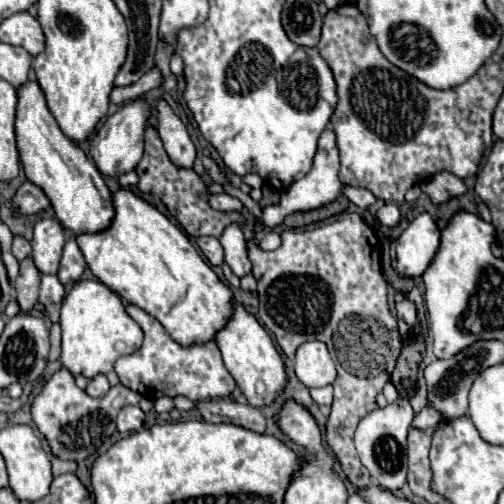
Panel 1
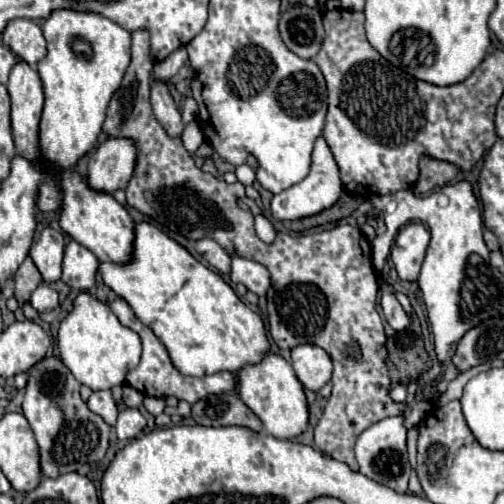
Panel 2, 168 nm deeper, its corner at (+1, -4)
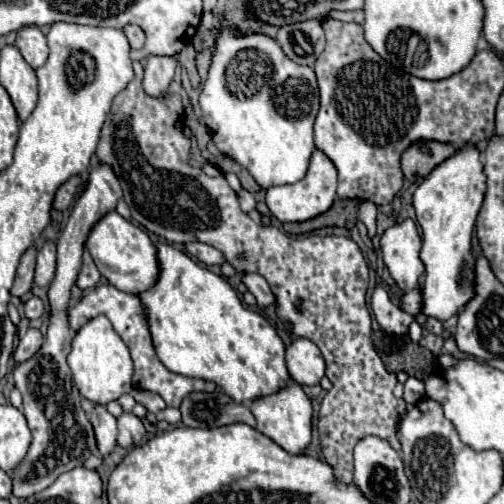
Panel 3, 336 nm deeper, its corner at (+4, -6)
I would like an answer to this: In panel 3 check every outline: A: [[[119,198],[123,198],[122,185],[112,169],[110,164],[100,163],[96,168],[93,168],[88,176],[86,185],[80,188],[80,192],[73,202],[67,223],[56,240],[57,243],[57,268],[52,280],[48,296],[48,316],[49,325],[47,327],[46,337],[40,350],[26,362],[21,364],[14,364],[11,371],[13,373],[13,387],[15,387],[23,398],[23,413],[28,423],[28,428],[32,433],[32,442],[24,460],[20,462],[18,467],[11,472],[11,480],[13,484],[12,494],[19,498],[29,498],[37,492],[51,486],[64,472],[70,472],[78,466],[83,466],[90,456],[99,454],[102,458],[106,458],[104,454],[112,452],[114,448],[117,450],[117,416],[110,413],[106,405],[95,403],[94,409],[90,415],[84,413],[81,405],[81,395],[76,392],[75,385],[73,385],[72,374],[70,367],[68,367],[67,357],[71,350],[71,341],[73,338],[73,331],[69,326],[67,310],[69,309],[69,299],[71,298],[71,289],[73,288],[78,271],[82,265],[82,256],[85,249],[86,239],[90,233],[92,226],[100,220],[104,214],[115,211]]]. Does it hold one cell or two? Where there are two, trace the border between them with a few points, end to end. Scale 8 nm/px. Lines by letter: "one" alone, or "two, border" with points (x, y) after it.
A: two, border (89, 415), (88, 418), (95, 435), (98, 453)

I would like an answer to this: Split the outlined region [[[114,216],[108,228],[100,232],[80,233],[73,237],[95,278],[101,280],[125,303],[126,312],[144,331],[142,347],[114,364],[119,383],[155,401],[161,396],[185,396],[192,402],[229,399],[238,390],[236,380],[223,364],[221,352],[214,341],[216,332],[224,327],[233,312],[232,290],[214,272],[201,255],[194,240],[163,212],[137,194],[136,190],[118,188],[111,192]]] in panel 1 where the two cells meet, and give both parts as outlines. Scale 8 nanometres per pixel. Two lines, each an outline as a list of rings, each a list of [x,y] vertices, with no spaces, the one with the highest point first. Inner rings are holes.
[[[118,188],[111,192],[114,216],[108,228],[100,232],[80,233],[73,237],[95,278],[101,280],[123,303],[134,304],[161,322],[164,329],[180,344],[206,343],[215,338],[233,312],[232,290],[214,272],[201,255],[194,240],[163,212],[137,194],[136,190]]]
[[[125,303],[126,312],[144,331],[142,347],[129,356],[119,358],[114,364],[119,383],[134,392],[155,401],[161,396],[185,396],[192,402],[209,399],[229,399],[232,390],[238,390],[236,380],[223,364],[221,352],[212,339],[206,343],[180,344],[172,339],[161,322],[139,306]]]

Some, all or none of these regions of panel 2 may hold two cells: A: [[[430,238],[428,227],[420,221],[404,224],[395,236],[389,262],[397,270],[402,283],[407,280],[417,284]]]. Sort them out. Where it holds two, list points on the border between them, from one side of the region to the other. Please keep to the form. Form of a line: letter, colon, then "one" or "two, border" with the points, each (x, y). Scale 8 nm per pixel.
A: one

